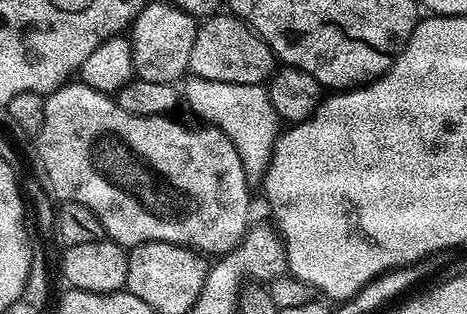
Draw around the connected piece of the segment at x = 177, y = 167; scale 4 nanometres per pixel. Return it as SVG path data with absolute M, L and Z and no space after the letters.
M67 82L45 97L43 124L40 126L34 140L36 141L34 148L38 151L38 168L42 171L43 176L41 176L41 179L44 181L46 192L55 201L88 206L88 210L92 210L92 214L96 214L96 218L100 218L103 233L109 239L116 241L117 244L133 246L155 240L156 242L178 244L184 248L193 249L198 254L205 254L210 258L218 258L232 251L236 245L241 244L242 238L246 234L246 229L251 227L250 188L246 185L248 177L244 166L240 162L240 154L236 154L236 146L232 146L232 142L220 129L213 126L185 128L180 121L173 120L173 118L174 116L170 114L159 114L156 116L128 114L128 110L121 108L117 99L111 98L107 93L92 90L81 82Z

